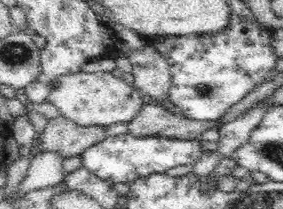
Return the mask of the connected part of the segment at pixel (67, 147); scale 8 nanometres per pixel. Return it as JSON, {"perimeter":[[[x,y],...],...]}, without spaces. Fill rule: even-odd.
{"perimeter":[[[63,116],[49,119],[46,123],[45,131],[35,140],[40,143],[39,151],[55,151],[63,160],[83,154],[87,148],[108,137],[103,126],[83,127]]]}

